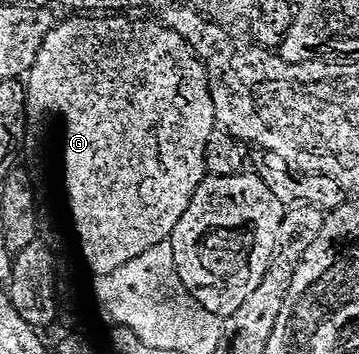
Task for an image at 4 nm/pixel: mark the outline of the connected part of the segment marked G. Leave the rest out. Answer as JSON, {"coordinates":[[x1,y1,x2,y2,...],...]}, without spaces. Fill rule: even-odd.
{"coordinates":[[69,16,66,22,58,21,52,29,49,30,47,36,43,38,43,44,39,46,39,52,35,56,35,64,31,64,29,73,24,79,25,84,25,103,27,104,27,132,25,133,24,149,33,153,33,170,32,173,37,173,36,181,39,183,40,193,43,195,43,206,53,213,53,230,61,238,66,238,67,241,73,242,77,238,77,250,81,253,81,258,87,265,93,269,94,275,106,274,115,268,119,268,123,264,127,264,129,260,135,256,139,256,143,252,147,252,149,248,166,241,169,234,175,228,175,224,179,224,179,218,183,216,183,212,187,208,193,193,195,192,201,179,206,177,207,171,205,168,205,153,207,152,208,141,211,140,215,129,213,121,213,105,211,104,211,92,209,91,209,78,205,74,205,65,201,59,197,57,194,50,187,44,187,40,183,40,183,36,179,36,179,32,175,32,171,27,157,22,128,22,128,17,125,16]]}

